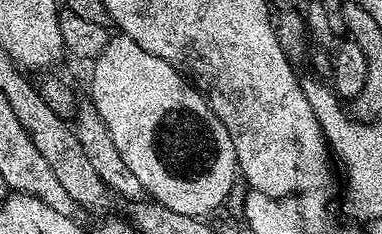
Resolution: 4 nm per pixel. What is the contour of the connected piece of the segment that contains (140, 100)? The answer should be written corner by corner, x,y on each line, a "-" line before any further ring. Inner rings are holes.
114,34
109,37
107,45
98,57
92,61
94,69
90,72
90,96
89,103
94,105
94,109
104,118
104,126
108,126
108,134
112,134
112,142
116,142
116,150
120,150
120,158
140,178
140,186
144,186
147,197
150,200
162,204
168,210
176,210
176,214
185,216
197,216
199,218
209,217
209,212
214,212
230,196
230,191
234,188
234,179
239,179
238,163
236,162
236,146
232,146
232,137
228,135
228,130
220,118
208,106
208,102
202,96
202,93
190,83
186,77
179,74
164,58
156,58
156,54
148,54
148,50
143,50
141,46
136,46
132,38
121,34

